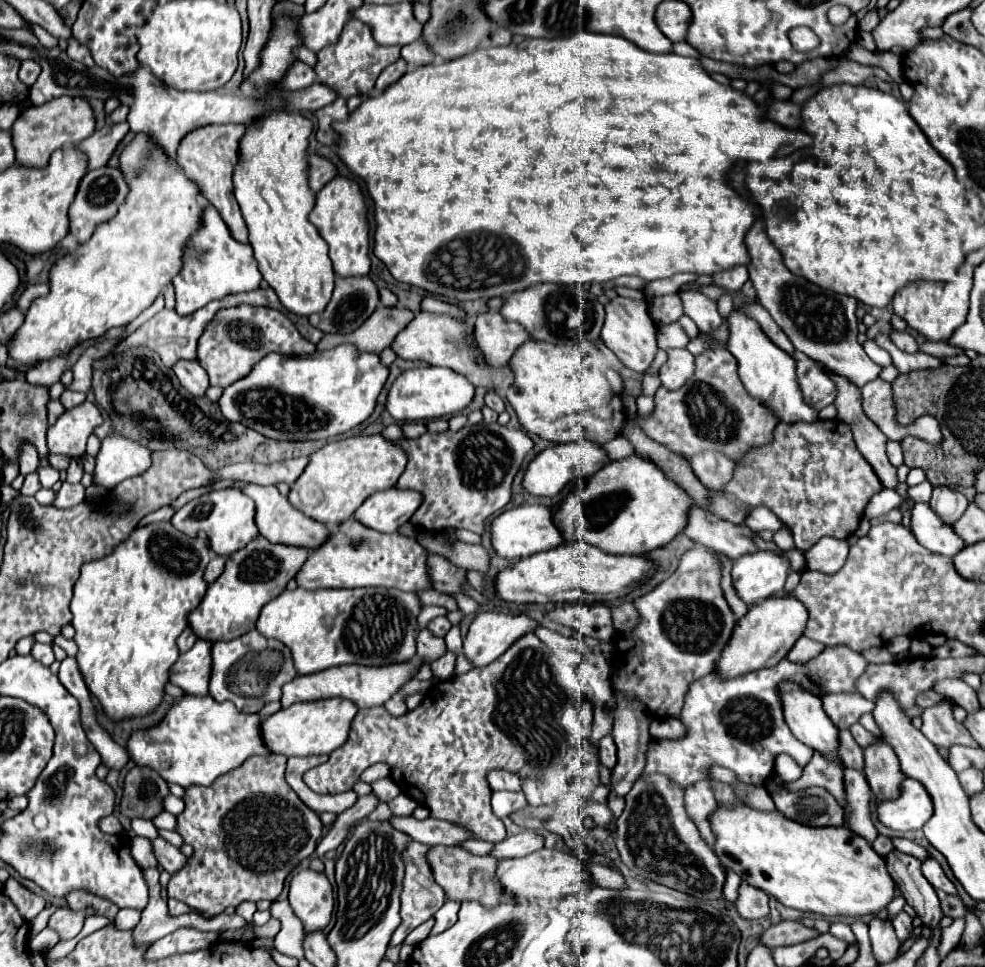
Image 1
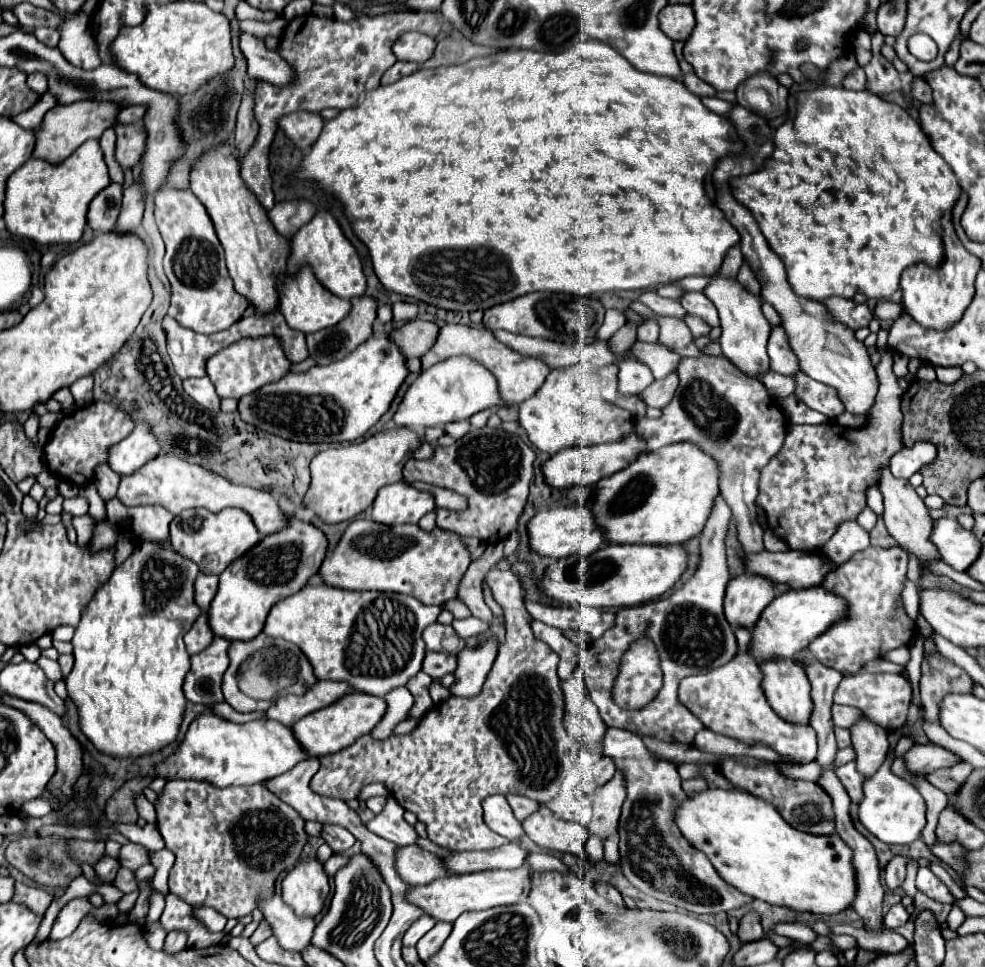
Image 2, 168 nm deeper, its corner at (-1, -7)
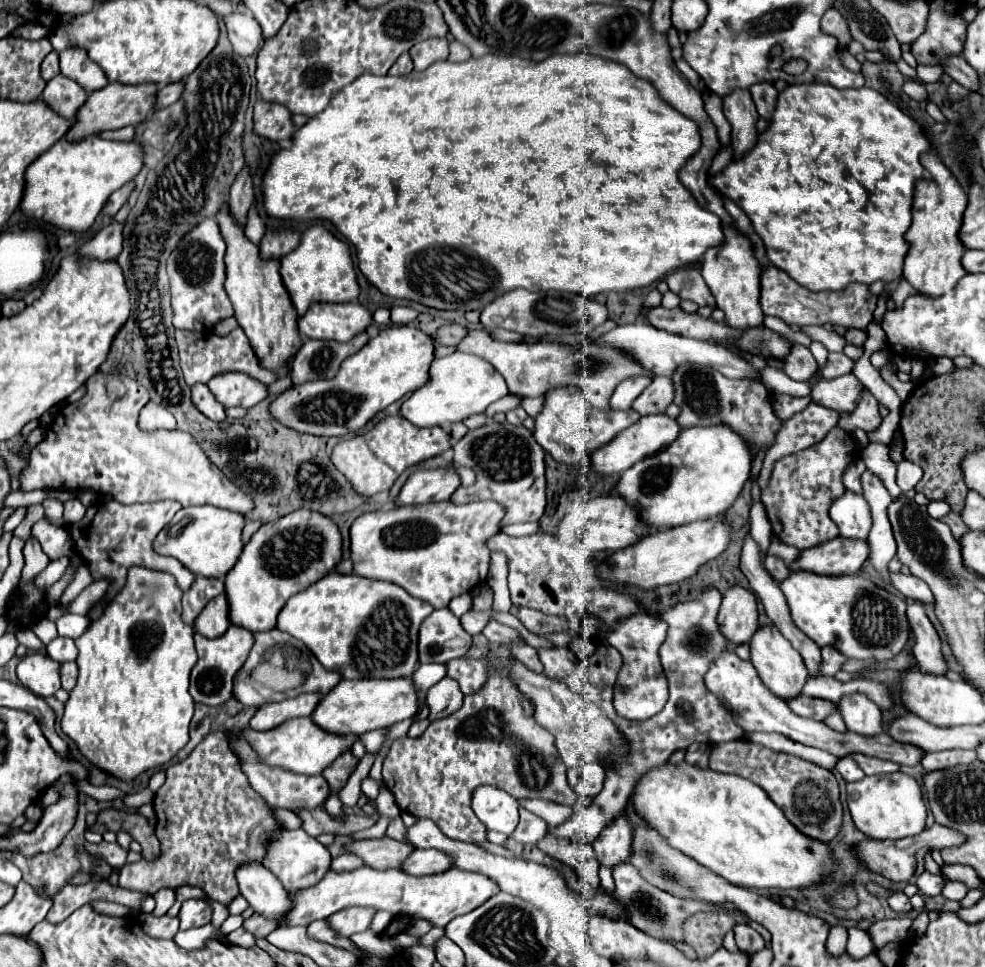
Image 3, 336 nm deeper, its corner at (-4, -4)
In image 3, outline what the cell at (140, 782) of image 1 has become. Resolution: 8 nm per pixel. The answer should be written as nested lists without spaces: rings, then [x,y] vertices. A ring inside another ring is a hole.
[[[105,808],[99,812],[97,822],[91,830],[99,834],[105,834],[105,830],[109,832],[127,830],[141,844],[145,860],[157,860],[161,856],[161,846],[153,834],[153,828],[147,824],[147,820],[137,810]]]

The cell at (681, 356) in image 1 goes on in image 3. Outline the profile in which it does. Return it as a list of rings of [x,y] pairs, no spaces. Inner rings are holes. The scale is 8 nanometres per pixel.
[[[655,376],[653,382],[637,396],[633,402],[633,410],[641,416],[659,414],[673,402],[673,384],[669,376]]]

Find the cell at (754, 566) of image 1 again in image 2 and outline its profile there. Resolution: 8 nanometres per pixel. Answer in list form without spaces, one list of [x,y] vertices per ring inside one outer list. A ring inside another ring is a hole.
[[[744,573],[744,577],[734,577],[730,579],[728,587],[726,587],[726,597],[724,597],[724,617],[728,619],[728,623],[732,627],[746,627],[746,629],[754,629],[756,621],[760,619],[760,613],[764,611],[764,607],[774,599],[774,583],[762,575],[754,575],[754,573]]]

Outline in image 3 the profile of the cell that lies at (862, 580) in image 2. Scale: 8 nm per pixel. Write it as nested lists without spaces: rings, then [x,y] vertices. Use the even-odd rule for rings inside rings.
[[[823,646],[821,648],[821,654],[823,654],[823,666],[821,666],[821,672],[825,676],[833,676],[837,674],[843,664],[849,660],[845,654],[841,654],[839,650],[835,650],[835,646]]]

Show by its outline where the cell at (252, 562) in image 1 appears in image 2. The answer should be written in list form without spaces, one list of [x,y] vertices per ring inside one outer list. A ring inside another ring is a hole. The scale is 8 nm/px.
[[[292,517],[288,527],[280,529],[280,533],[262,537],[248,553],[232,561],[232,565],[228,565],[228,569],[220,575],[218,593],[208,613],[214,635],[232,641],[248,641],[256,637],[264,627],[270,607],[300,591],[308,579],[318,573],[326,557],[326,549],[326,535],[312,523],[296,517]]]

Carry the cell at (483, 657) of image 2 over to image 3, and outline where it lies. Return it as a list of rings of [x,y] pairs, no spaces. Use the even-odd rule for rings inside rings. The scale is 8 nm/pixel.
[[[443,678],[427,692],[427,706],[431,708],[429,720],[437,720],[443,716],[453,714],[463,704],[463,692],[459,690],[459,684],[453,678]]]

